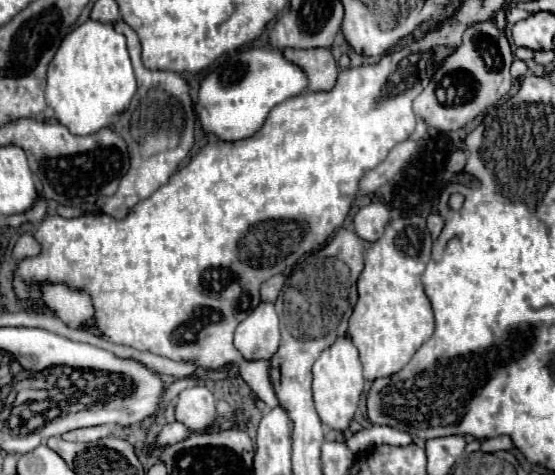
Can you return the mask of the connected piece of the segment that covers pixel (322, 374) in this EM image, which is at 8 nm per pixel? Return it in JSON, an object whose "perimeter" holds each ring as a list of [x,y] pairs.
{"perimeter":[[[340,337],[332,347],[324,349],[316,359],[316,363],[312,365],[314,405],[322,423],[334,431],[346,431],[354,419],[362,391],[364,391],[364,377],[358,351],[348,337]]]}

